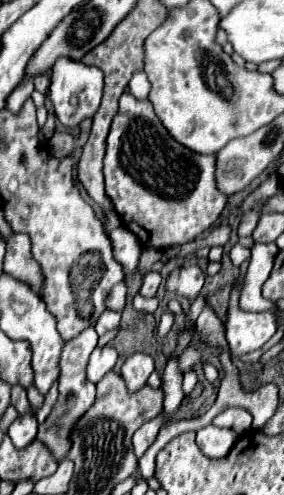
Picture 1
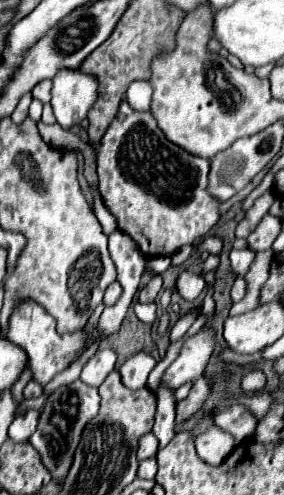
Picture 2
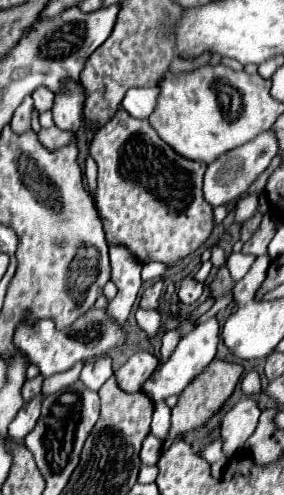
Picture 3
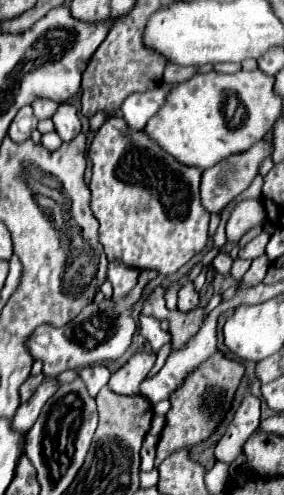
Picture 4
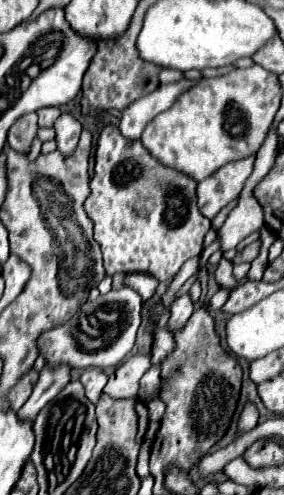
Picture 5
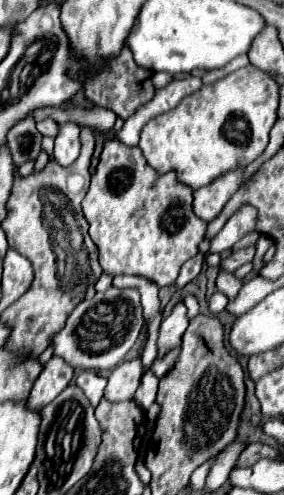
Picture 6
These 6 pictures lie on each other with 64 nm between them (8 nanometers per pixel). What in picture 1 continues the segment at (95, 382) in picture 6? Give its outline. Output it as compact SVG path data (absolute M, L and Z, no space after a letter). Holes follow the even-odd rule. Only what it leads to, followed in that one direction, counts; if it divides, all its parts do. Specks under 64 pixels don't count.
M108 344L108 346L102 346L102 348L96 348L92 354L90 354L90 360L88 360L88 368L86 368L86 376L90 382L100 382L104 378L106 372L110 372L114 368L118 360L118 352Z

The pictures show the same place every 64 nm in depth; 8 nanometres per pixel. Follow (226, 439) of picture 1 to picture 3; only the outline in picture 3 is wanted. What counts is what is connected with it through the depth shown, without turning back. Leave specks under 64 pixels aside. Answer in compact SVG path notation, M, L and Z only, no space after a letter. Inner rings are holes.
M222 438L210 442L208 446L199 452L199 456L206 460L209 464L213 464L220 460L225 460L222 450Z

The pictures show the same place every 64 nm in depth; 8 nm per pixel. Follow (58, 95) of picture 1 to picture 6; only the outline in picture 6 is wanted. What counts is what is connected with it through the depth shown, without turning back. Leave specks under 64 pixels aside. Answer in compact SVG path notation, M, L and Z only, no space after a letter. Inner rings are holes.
M64 124L64 128L60 128L60 136L56 136L54 158L62 168L72 166L80 156L78 134L80 134L80 128L76 128L74 124Z

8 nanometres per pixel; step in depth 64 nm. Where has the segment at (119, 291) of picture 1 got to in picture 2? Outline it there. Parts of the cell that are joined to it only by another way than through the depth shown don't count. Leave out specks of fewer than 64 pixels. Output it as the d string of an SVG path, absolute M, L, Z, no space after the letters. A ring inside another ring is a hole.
M112 282L112 284L106 288L106 294L104 294L104 304L106 304L106 306L112 306L112 304L120 298L120 294L122 294L120 284L118 284L118 282Z

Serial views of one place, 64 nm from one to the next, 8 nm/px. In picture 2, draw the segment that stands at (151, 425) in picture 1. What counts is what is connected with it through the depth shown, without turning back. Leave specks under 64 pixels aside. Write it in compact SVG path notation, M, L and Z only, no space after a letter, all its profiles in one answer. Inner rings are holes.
M150 431L140 438L136 455L138 460L146 460L146 458L156 456L156 452L158 452L158 439Z

